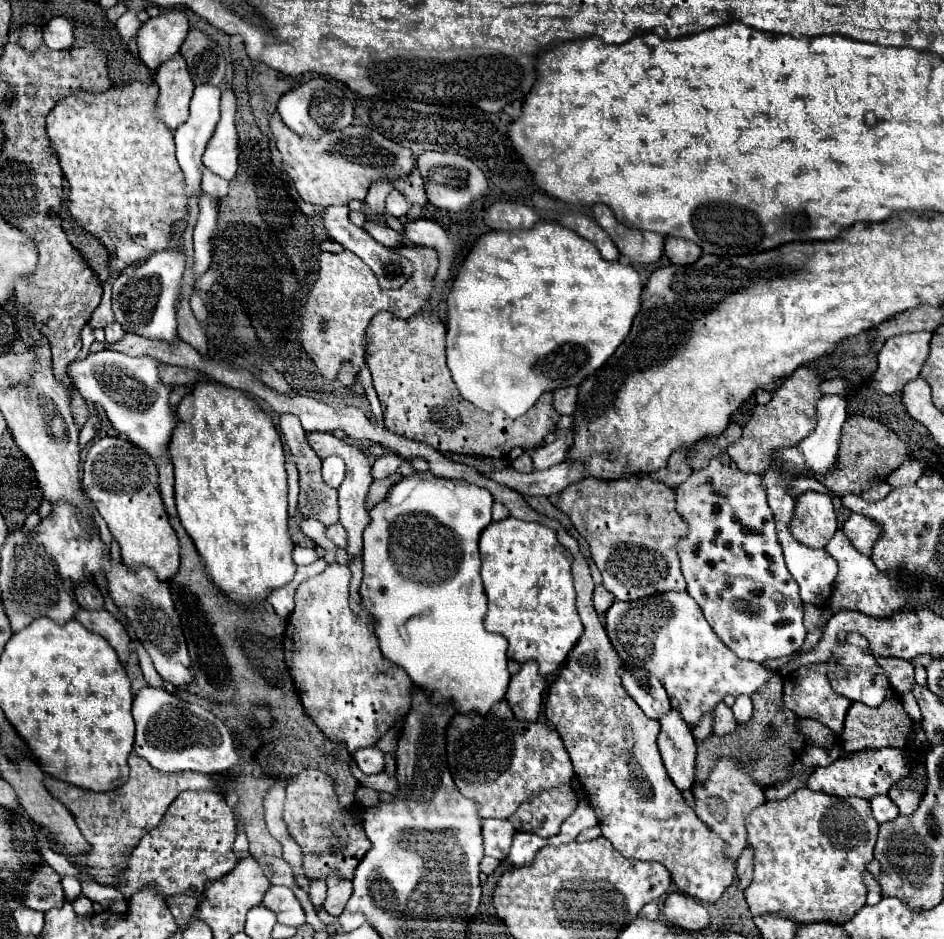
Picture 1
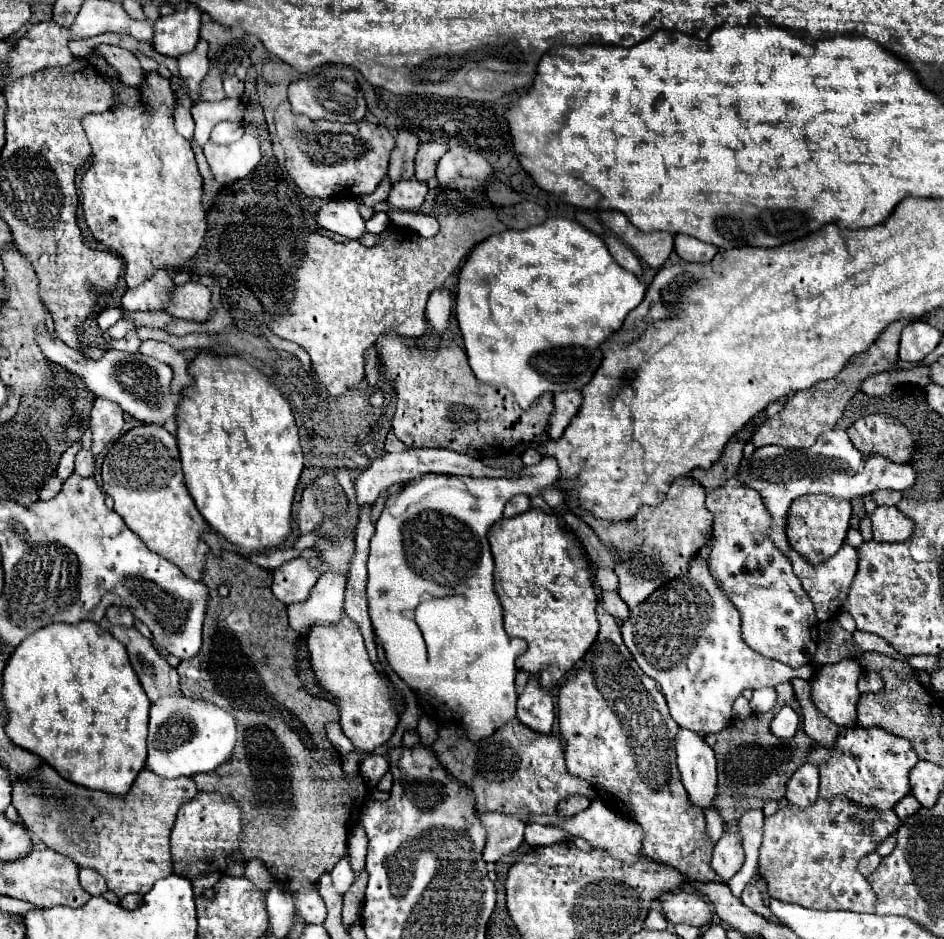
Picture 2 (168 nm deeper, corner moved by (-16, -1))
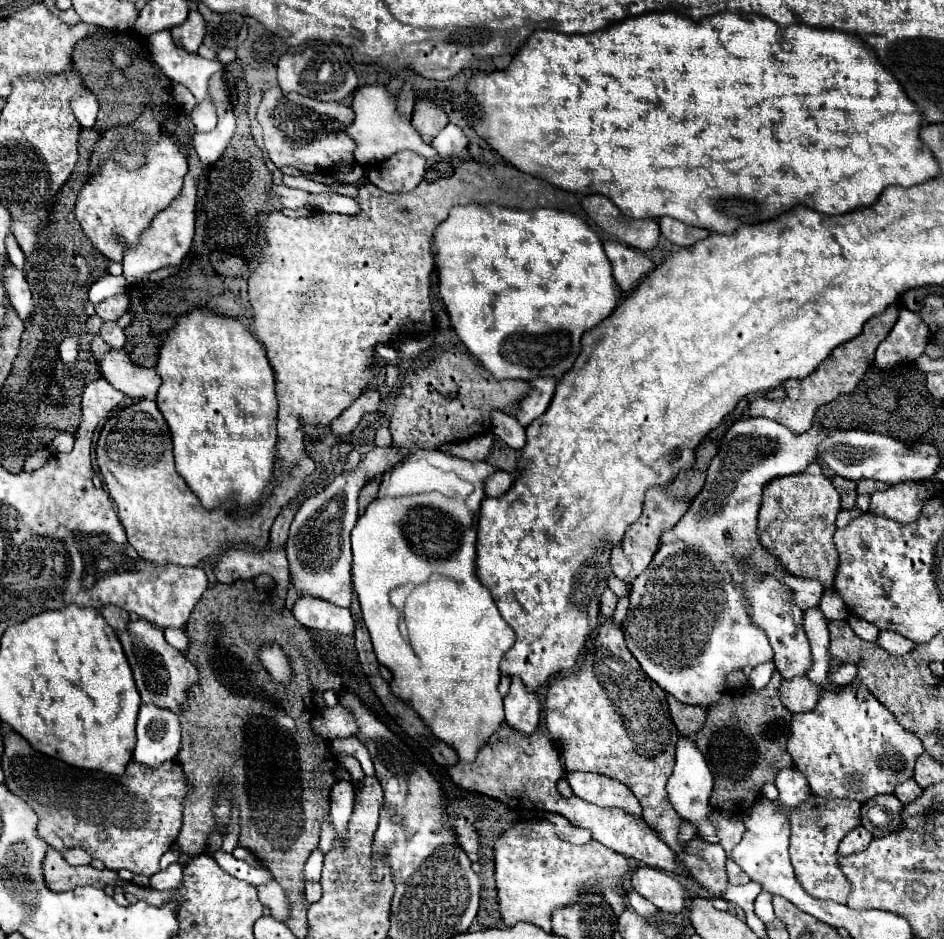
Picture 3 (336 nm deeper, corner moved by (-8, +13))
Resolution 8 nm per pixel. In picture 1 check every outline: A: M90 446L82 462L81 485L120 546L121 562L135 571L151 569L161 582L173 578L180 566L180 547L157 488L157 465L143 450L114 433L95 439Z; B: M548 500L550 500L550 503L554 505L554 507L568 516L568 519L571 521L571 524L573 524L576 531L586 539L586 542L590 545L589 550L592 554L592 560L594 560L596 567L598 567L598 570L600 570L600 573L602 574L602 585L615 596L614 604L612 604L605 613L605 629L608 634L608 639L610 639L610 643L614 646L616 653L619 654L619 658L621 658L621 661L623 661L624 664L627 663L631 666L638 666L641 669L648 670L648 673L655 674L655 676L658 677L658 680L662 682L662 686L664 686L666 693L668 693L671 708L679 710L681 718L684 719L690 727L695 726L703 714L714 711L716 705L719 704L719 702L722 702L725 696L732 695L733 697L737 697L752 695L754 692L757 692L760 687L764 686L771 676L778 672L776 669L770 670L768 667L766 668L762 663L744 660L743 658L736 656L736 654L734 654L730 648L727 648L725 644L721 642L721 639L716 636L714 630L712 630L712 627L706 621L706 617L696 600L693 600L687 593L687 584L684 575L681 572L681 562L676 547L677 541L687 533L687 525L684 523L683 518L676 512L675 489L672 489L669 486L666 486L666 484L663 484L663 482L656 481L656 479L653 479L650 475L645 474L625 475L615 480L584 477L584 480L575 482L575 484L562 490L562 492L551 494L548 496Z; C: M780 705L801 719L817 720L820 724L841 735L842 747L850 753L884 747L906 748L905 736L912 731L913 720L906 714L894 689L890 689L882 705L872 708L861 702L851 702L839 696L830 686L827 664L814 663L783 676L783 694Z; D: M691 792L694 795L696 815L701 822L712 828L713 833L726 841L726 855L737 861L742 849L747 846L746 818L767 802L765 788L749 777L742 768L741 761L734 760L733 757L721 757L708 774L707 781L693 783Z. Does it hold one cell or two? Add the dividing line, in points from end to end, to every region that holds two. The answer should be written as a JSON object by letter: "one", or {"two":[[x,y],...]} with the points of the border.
{"A":"one","B":{"two":[[686,591],[668,590],[637,599],[615,601]]},"C":{"two":[[853,703],[845,713],[841,734]]},"D":"one"}

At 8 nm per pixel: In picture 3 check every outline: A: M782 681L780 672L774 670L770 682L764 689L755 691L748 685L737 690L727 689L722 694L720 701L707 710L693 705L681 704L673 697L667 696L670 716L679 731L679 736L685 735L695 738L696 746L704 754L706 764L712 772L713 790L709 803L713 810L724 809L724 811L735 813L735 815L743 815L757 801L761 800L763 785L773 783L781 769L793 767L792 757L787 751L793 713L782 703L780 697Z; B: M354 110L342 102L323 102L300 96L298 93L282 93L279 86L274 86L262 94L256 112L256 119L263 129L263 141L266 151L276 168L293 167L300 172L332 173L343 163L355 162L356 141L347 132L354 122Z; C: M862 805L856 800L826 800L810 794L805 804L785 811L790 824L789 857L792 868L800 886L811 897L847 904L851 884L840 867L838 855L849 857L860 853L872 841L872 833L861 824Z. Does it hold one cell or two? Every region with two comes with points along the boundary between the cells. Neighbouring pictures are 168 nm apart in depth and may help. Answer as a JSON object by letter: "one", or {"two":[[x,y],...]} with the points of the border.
{"A":{"two":[[707,710],[703,724],[695,732],[695,737]]},"B":"one","C":{"two":[[861,824],[852,828],[841,839],[837,846],[836,852],[838,854]]}}

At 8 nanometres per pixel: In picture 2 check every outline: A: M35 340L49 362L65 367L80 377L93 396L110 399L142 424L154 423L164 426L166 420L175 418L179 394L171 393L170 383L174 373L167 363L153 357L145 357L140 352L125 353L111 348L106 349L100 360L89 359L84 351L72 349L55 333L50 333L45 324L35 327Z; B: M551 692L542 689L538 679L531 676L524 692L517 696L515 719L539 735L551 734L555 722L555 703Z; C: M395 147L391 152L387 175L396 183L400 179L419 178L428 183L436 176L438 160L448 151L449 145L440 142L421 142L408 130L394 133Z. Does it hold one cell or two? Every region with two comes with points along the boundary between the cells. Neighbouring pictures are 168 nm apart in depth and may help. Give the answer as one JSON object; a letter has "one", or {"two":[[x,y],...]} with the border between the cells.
{"A":"one","B":"one","C":{"two":[[420,141],[414,155],[415,176]]}}

